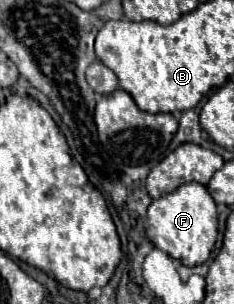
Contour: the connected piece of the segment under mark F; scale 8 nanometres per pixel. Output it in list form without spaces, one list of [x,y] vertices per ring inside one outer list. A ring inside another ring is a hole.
[[[193,181],[155,199],[147,211],[147,237],[157,249],[179,259],[187,267],[205,263],[217,241],[217,209],[207,187]]]

